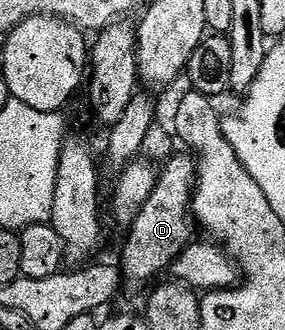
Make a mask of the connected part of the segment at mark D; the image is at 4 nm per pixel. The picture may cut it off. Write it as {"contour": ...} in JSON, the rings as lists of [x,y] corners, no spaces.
{"contour":[[[194,156],[171,157],[167,161],[164,169],[158,170],[155,178],[155,186],[149,195],[149,199],[141,207],[137,219],[129,226],[131,233],[127,237],[127,242],[123,245],[123,265],[121,273],[135,285],[143,285],[146,281],[151,281],[162,269],[170,270],[174,266],[183,250],[192,244],[191,225],[193,229],[193,214],[191,212],[191,199],[195,191],[195,179],[197,176],[197,162]]]}

